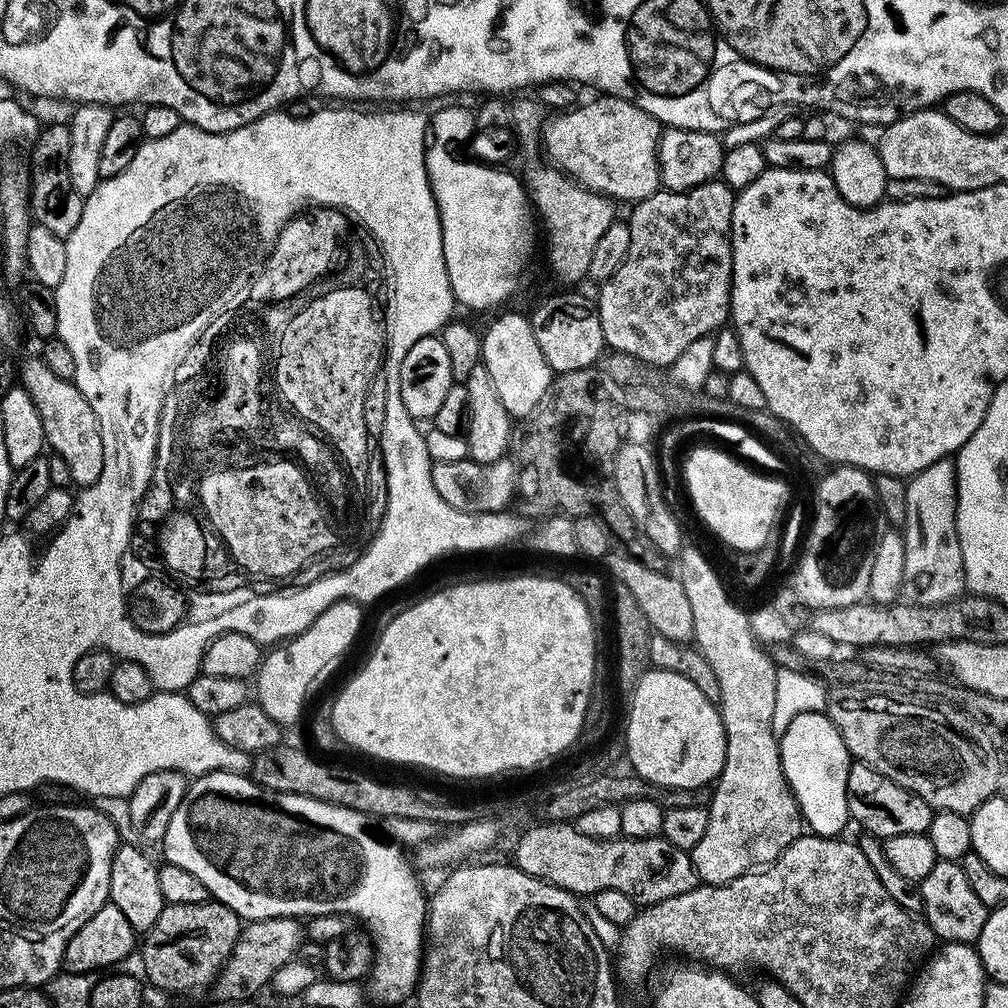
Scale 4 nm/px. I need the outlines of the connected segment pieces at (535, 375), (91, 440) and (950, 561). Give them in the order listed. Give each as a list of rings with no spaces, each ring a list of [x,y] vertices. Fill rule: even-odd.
[[[508,312],[489,326],[488,333],[485,331],[482,339],[482,363],[486,370],[490,370],[490,378],[494,382],[494,390],[498,390],[498,398],[502,398],[502,406],[506,406],[513,418],[532,415],[545,403],[554,373],[546,358],[542,358],[542,350],[538,350],[531,319],[527,315],[519,316],[516,312]]]
[[[40,358],[28,360],[18,368],[19,383],[28,392],[32,404],[42,418],[42,430],[47,447],[70,466],[73,485],[88,488],[102,474],[102,434],[98,430],[98,418],[90,410],[90,402],[76,389],[71,380],[63,380],[52,374]]]
[[[951,459],[934,462],[907,481],[906,518],[902,531],[906,546],[906,563],[902,569],[901,597],[907,603],[920,607],[940,607],[941,604],[959,599],[965,593],[967,584],[964,581],[962,546],[956,525],[956,466]]]

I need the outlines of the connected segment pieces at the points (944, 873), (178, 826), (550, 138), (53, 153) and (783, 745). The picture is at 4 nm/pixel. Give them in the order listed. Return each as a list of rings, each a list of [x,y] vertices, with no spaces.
[[[937,859],[934,870],[926,874],[919,886],[922,894],[922,915],[932,927],[932,933],[949,944],[975,945],[982,934],[982,926],[986,926],[990,909],[982,902],[982,898],[978,898],[978,894],[974,894],[970,882],[966,882],[966,874],[960,863]]]
[[[217,771],[197,776],[191,781],[178,806],[174,810],[174,818],[170,818],[170,826],[166,826],[166,834],[162,841],[164,848],[163,859],[174,866],[182,866],[182,870],[190,870],[202,886],[206,886],[209,897],[217,904],[225,904],[230,910],[234,910],[241,921],[265,920],[266,918],[278,918],[279,916],[291,916],[293,918],[309,918],[320,915],[350,914],[357,917],[360,922],[368,920],[367,935],[372,941],[374,959],[370,971],[370,979],[367,981],[372,996],[380,1004],[400,1004],[403,1000],[413,999],[416,984],[420,981],[420,961],[424,959],[424,941],[426,939],[426,921],[428,919],[429,897],[424,896],[424,888],[416,877],[410,861],[404,857],[405,849],[399,843],[379,840],[368,829],[369,817],[358,810],[350,810],[346,806],[334,806],[330,802],[322,802],[314,798],[306,798],[298,794],[286,794],[285,792],[271,792],[263,788],[255,780],[238,772]]]
[[[603,94],[595,98],[597,100],[592,100],[589,104],[582,105],[581,103],[571,110],[553,115],[556,117],[549,124],[547,121],[543,125],[542,141],[544,140],[544,152],[549,156],[547,159],[577,184],[589,188],[592,192],[607,196],[613,201],[635,202],[650,198],[662,188],[660,167],[656,161],[656,147],[660,141],[662,125],[650,114],[646,114],[646,110],[634,106],[628,100]]]
[[[52,124],[41,127],[39,136],[36,137],[32,148],[32,168],[30,167],[30,211],[33,221],[42,226],[46,226],[46,230],[50,230],[50,234],[58,234],[67,238],[74,230],[74,226],[78,226],[79,220],[82,218],[82,210],[84,209],[84,197],[78,195],[74,190],[74,186],[70,182],[70,170],[68,169],[68,155],[70,154],[70,130],[68,124]]]
[[[807,711],[806,714],[798,714],[798,717],[790,722],[790,726],[779,737],[779,741],[780,761],[783,764],[784,776],[796,796],[796,803],[805,820],[805,825],[817,836],[839,837],[846,824],[850,822],[848,799],[845,794],[846,779],[849,777],[852,759],[837,727],[834,726],[827,713]]]

